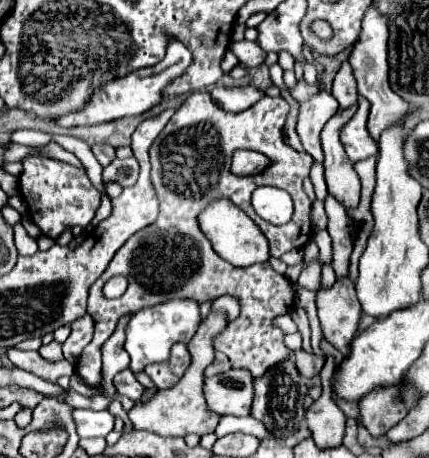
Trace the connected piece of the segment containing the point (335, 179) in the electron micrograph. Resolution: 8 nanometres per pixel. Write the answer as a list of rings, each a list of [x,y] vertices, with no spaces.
[[[353,108],[335,114],[323,128],[321,132],[321,144],[323,144],[323,152],[325,152],[325,180],[327,180],[327,188],[329,194],[343,204],[345,210],[353,210],[359,206],[359,192],[361,192],[361,184],[357,178],[357,172],[353,170],[353,162],[349,160],[345,150],[341,148],[339,142],[339,130],[341,126],[353,116]]]

